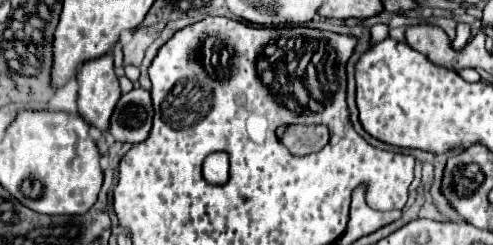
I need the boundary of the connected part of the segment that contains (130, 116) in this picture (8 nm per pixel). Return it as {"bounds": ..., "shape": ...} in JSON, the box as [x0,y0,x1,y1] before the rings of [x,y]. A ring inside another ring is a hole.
{"bounds":[110,88,152,144],"shape":[[[134,88],[132,92],[124,94],[110,120],[110,134],[118,142],[130,142],[140,144],[148,138],[152,128],[152,98],[148,90]]]}

